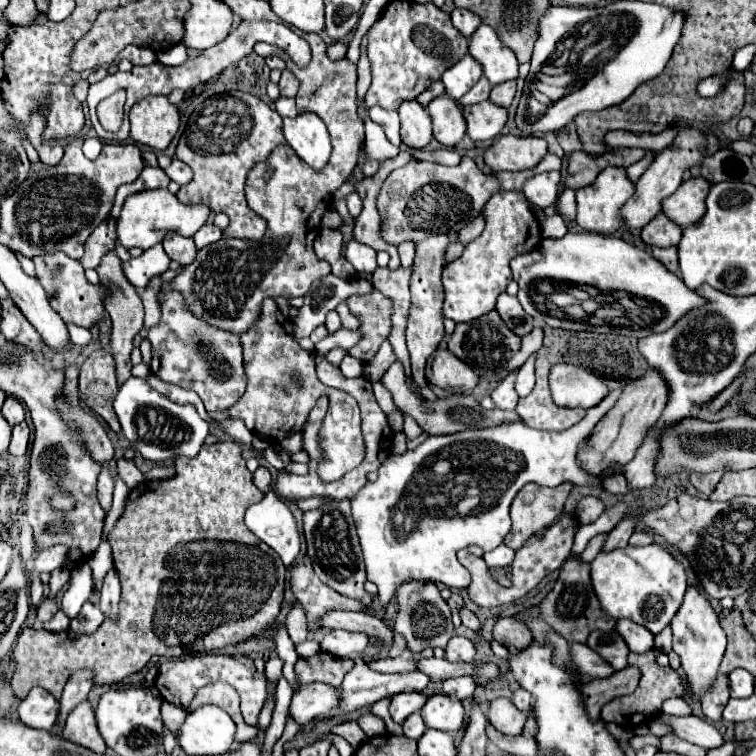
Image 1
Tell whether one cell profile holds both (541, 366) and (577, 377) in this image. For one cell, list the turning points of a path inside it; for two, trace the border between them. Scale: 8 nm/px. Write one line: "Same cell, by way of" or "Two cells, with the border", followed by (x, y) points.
Two cells, with the border (552, 365), (551, 369), (548, 371), (548, 385), (550, 388), (552, 401), (557, 406), (561, 406), (561, 408), (575, 409), (579, 407), (586, 409)

